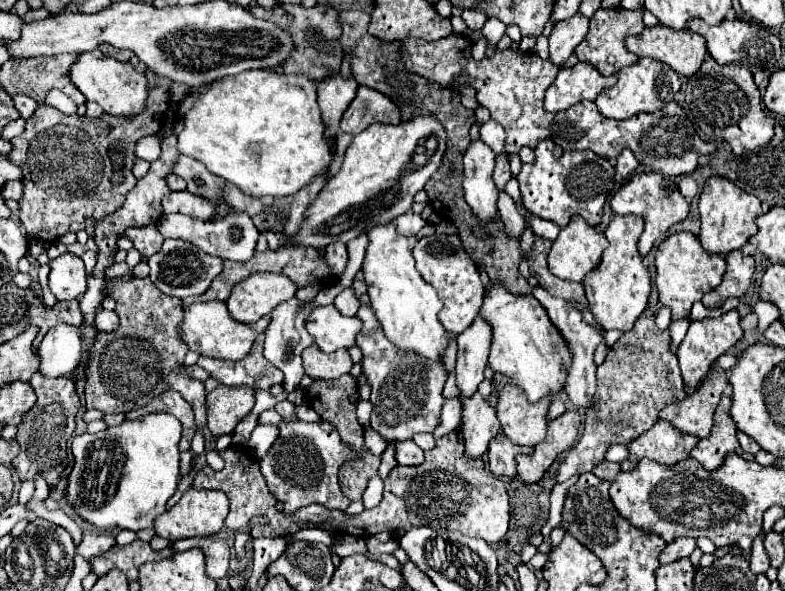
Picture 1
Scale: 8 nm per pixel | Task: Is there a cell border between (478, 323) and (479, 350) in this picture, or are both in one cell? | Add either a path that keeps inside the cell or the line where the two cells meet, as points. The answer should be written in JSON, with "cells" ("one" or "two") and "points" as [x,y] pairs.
{"cells":"one","points":[[479,337]]}

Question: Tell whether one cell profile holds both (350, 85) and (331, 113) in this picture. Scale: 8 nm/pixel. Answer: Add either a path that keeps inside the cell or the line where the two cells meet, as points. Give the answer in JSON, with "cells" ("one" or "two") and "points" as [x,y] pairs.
{"cells":"one","points":[[341,99]]}

